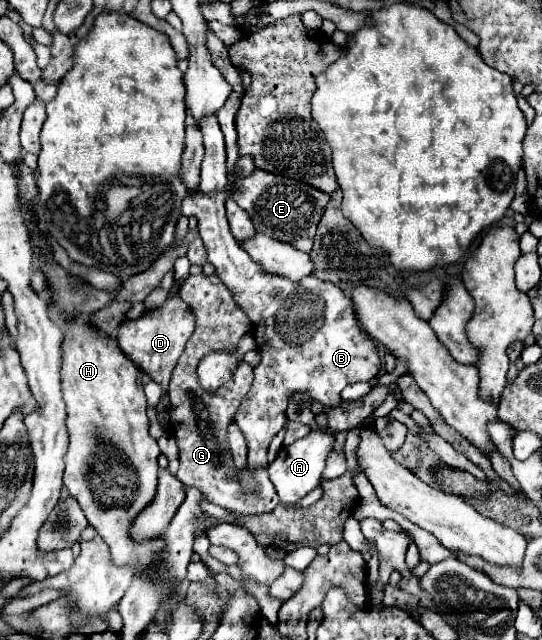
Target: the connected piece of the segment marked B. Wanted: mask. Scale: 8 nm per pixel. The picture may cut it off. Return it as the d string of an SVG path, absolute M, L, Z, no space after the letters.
M187 191L183 199L183 215L197 217L199 237L203 243L209 241L209 263L217 269L217 275L231 291L235 303L255 327L261 361L255 367L255 381L235 415L235 423L247 439L247 465L261 467L261 463L267 465L267 447L273 435L285 425L287 399L293 393L309 393L311 399L335 407L341 403L341 391L349 383L371 381L379 373L381 361L377 357L375 341L371 341L359 327L353 313L353 301L345 297L339 287L313 275L303 277L301 281L291 281L283 275L265 271L249 259L229 231L225 199L225 191Z

